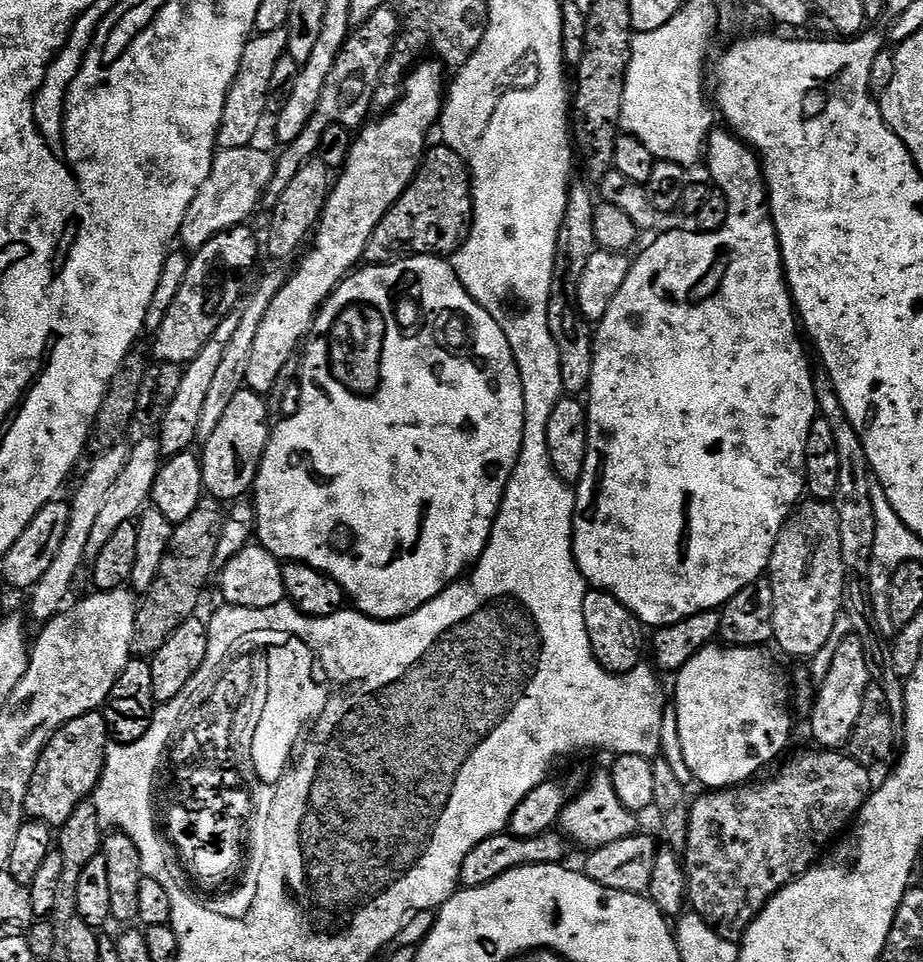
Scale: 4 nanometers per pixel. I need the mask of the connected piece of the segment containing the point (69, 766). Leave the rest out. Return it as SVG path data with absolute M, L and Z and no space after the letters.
M97 710L87 712L62 726L50 738L50 742L44 748L44 753L40 755L38 766L34 770L34 778L30 778L28 783L28 793L24 803L24 811L33 820L40 820L43 824L49 826L62 826L70 814L74 814L77 806L85 803L93 795L96 785L103 774L104 762L107 758L107 752L110 745L110 735L108 723L105 720L105 713Z

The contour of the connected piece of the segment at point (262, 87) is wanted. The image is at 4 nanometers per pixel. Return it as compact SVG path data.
M282 27L269 33L256 34L249 39L242 50L242 62L238 66L238 74L234 74L234 82L226 94L226 106L222 110L222 122L218 126L216 146L220 150L238 150L249 147L264 120L264 111L269 111L270 78L274 74L274 66L278 66L278 58L286 55L288 50L288 30Z

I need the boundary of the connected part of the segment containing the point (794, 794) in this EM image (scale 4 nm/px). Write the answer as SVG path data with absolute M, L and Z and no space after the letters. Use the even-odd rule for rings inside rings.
M840 750L815 751L802 753L797 760L790 761L777 776L772 776L769 780L762 781L761 784L752 782L747 786L708 790L703 793L705 796L698 797L694 802L693 800L691 801L690 808L692 806L692 813L687 813L686 816L688 822L688 845L682 855L684 872L688 875L688 904L691 911L697 912L722 938L737 942L743 941L745 930L752 925L754 918L758 918L758 914L766 906L766 902L770 902L772 895L791 884L792 881L797 880L803 872L807 872L817 860L821 859L825 849L855 821L856 815L860 813L860 808L868 801L868 795L874 791L873 773L865 768L864 765L859 764L853 756L847 755Z

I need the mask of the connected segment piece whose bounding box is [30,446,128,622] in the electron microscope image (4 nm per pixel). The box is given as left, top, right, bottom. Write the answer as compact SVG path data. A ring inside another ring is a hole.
M121 446L111 448L99 453L95 457L96 461L88 468L88 473L80 480L80 485L76 488L76 493L70 497L71 508L69 525L66 527L65 537L62 539L62 546L58 547L58 554L54 557L54 562L43 574L36 585L30 589L32 596L32 616L39 622L47 622L57 615L65 607L64 599L68 596L68 591L72 588L72 583L76 580L76 575L80 572L80 567L86 564L86 542L90 542L90 530L94 530L94 522L98 519L98 513L102 511L102 505L106 502L110 489L114 482L118 482L118 474L122 474L122 466L128 461L128 448Z

